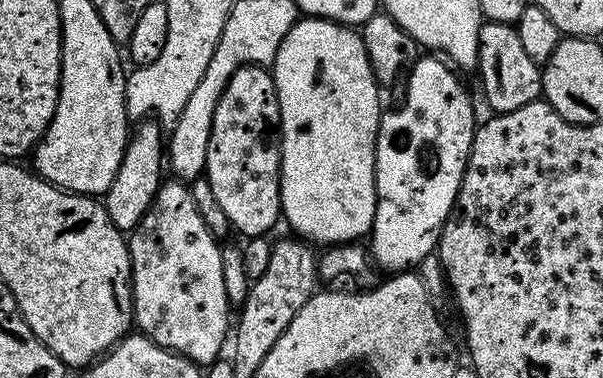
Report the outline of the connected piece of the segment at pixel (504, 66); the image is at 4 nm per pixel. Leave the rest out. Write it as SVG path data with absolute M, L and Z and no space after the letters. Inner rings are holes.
M486 21L483 24L478 41L476 73L482 76L482 89L486 92L486 101L494 108L495 114L511 113L542 97L540 67L532 59L528 59L528 51L524 51L514 25L495 21Z

